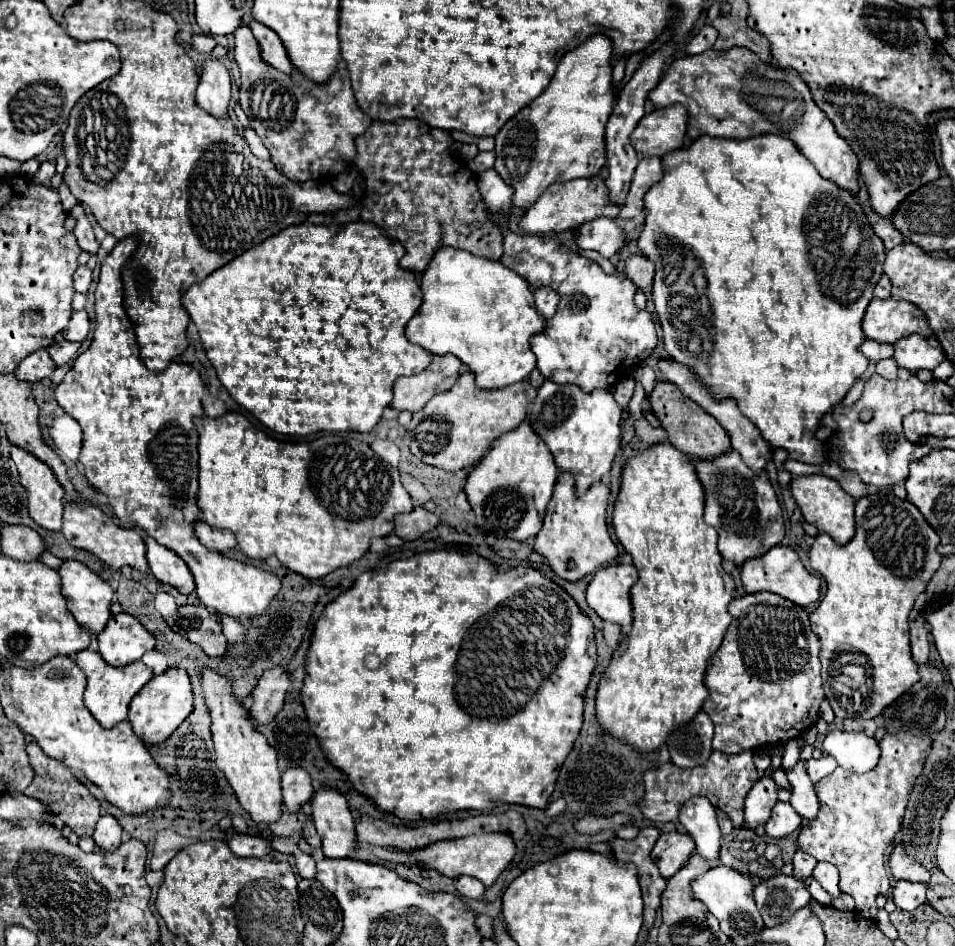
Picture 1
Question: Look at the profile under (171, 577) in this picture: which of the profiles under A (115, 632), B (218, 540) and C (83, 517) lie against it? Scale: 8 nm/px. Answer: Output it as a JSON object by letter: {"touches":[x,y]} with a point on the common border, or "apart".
{"A":"apart","B":"apart","C":{"touches":[145,554]}}

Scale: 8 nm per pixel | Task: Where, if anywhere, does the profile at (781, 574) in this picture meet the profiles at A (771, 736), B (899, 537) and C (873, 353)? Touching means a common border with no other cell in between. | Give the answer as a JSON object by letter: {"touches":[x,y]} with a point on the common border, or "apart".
{"A":{"touches":[778,595]},"B":{"touches":[814,573]},"C":"apart"}

